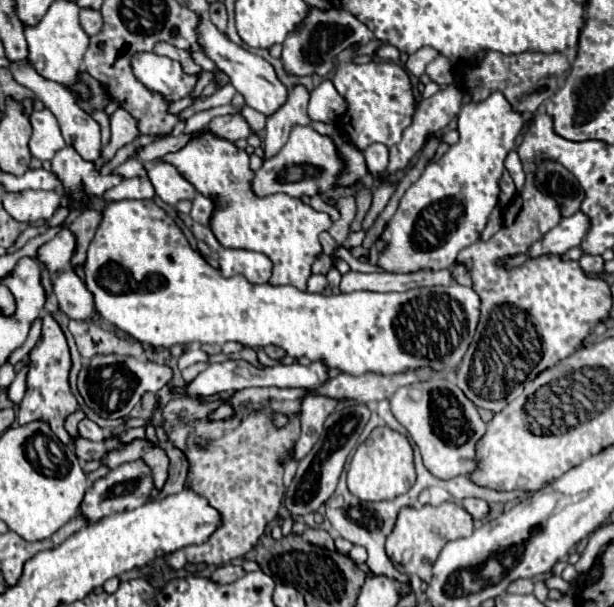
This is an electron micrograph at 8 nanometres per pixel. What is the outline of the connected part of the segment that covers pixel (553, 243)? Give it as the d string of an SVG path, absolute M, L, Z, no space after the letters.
M581 211L575 213L573 217L563 217L549 233L545 233L545 237L541 237L541 241L535 241L525 253L505 257L497 261L497 265L501 265L503 269L515 269L525 265L525 261L533 257L563 255L571 247L577 247L587 231L589 231L589 219Z

